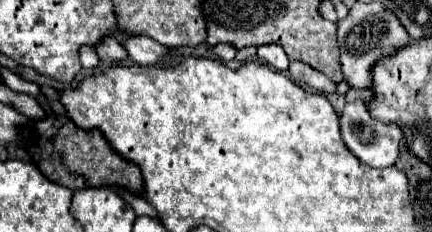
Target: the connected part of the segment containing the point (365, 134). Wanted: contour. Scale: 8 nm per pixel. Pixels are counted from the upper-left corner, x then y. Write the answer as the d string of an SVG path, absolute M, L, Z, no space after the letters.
M357 99L353 103L347 103L341 117L339 117L339 123L341 123L343 141L345 141L347 149L357 159L361 159L363 163L367 163L371 167L389 167L389 165L395 163L397 151L399 151L399 141L401 141L403 133L395 123L379 123L379 121L375 121L369 115L369 109L367 109L365 101Z

